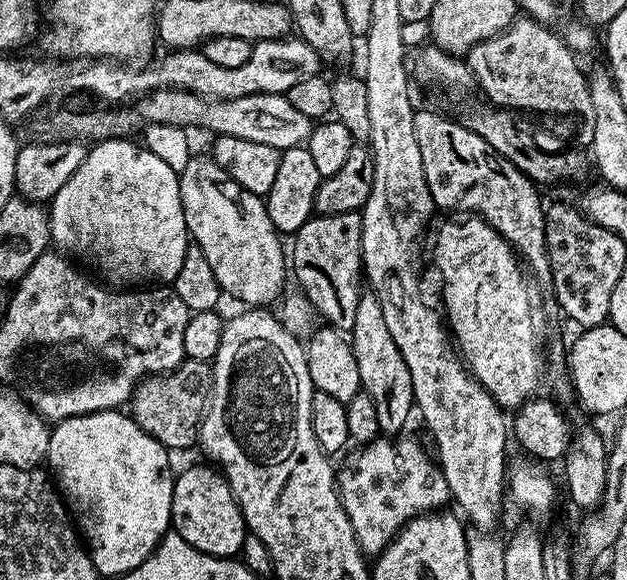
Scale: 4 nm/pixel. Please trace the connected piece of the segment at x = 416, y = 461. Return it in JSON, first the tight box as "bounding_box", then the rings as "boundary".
{"bounding_box":[336,438,451,558],"boundary":[[[379,438],[376,440],[371,440],[369,443],[365,445],[366,448],[363,452],[358,452],[355,456],[350,456],[346,460],[346,465],[343,468],[339,467],[336,472],[336,483],[338,486],[338,497],[340,498],[340,502],[344,506],[344,510],[348,514],[348,518],[352,522],[352,530],[356,534],[356,542],[361,546],[363,553],[367,557],[376,558],[381,552],[390,545],[390,541],[394,539],[395,536],[398,535],[399,532],[405,528],[406,524],[413,520],[415,516],[420,516],[428,512],[432,512],[443,507],[442,504],[445,500],[449,501],[451,499],[450,491],[448,490],[448,482],[444,478],[444,474],[442,473],[442,469],[438,467],[437,463],[432,459],[431,453],[430,456],[425,452],[424,449],[421,448],[420,445],[417,444],[414,440],[398,440],[393,444],[393,439],[390,438]]]}

